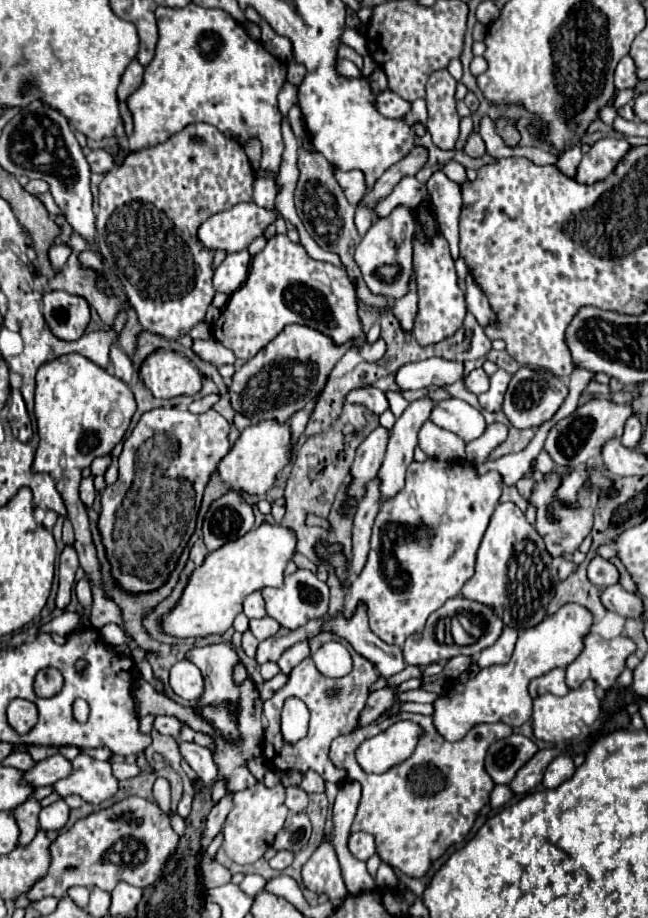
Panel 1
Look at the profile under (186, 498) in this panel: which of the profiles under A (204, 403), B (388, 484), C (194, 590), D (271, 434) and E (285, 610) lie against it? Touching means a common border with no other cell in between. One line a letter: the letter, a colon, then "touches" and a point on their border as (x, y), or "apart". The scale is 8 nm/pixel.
A: touches (198, 413)
B: apart
C: apart
D: touches (223, 457)
E: apart

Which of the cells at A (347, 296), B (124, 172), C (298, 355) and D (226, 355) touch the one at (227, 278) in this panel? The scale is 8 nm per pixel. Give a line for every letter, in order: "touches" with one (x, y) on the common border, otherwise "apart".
A: touches (245, 279)
B: touches (212, 282)
C: apart
D: apart

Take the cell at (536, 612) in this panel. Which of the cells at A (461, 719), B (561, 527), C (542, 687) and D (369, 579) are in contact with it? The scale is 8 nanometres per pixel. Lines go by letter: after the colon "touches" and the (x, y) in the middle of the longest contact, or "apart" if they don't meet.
A: touches (534, 626)
B: touches (544, 542)
C: apart
D: touches (478, 548)

